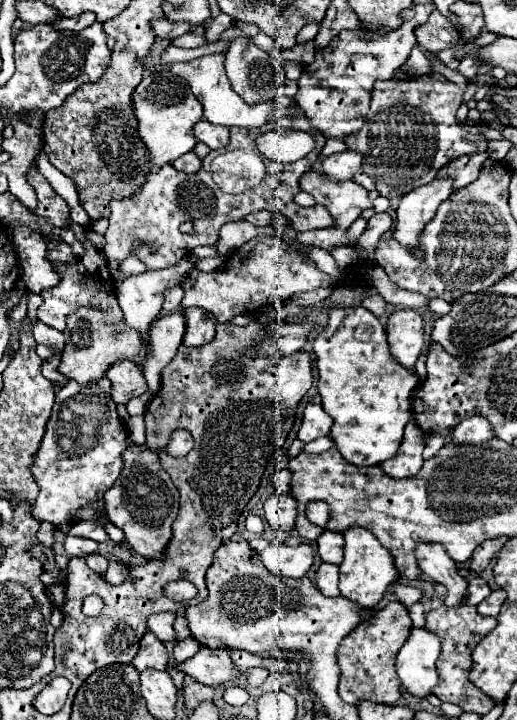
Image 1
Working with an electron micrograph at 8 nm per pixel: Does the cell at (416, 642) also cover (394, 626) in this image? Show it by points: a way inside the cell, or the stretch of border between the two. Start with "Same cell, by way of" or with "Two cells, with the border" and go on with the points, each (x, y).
Two cells, with the border (402, 689), (395, 661), (397, 653), (399, 653), (405, 641), (407, 641), (407, 637), (411, 634), (413, 627)

